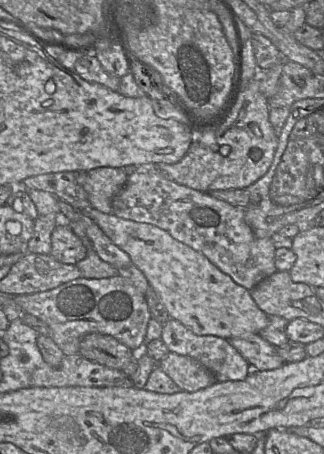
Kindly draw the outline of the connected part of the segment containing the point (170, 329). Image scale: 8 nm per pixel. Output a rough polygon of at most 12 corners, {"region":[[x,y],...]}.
{"region":[[170,318],[161,340],[191,357],[217,382],[252,368],[227,339],[196,335]]}

